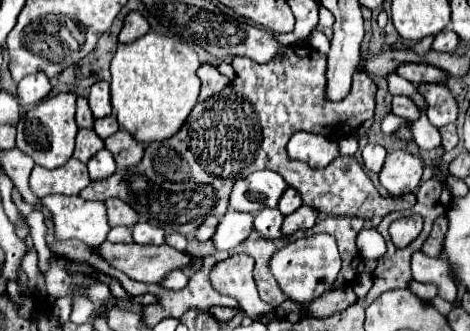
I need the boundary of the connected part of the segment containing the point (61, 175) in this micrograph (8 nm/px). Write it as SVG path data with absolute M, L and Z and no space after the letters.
M71 158L65 166L55 170L35 166L31 172L29 186L37 198L43 198L49 194L79 194L89 182L91 178L87 174L87 164L79 162L77 158Z

